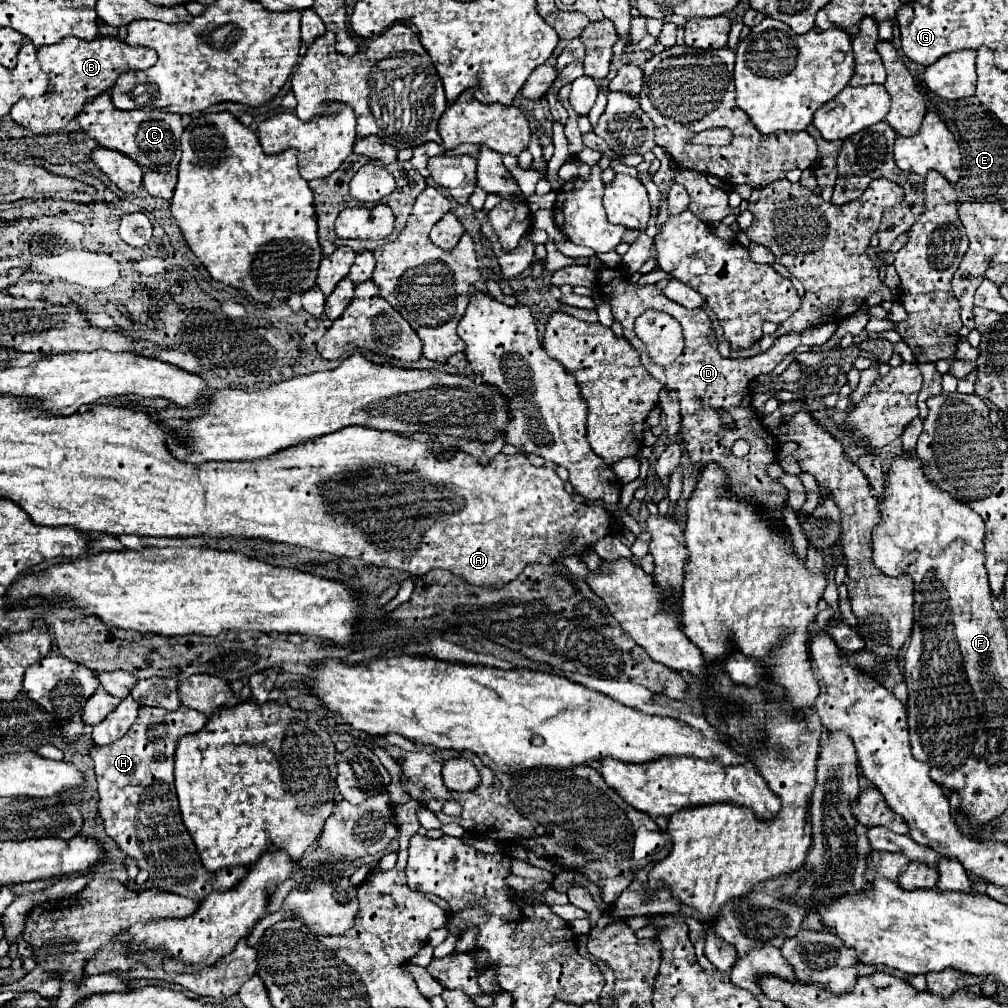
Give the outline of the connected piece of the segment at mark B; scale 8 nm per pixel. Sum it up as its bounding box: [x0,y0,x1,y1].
[11,36,157,134]

